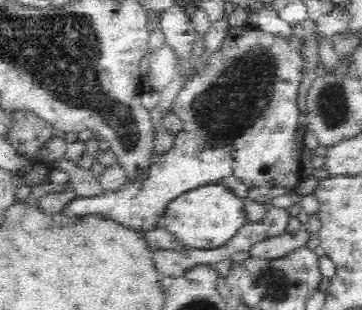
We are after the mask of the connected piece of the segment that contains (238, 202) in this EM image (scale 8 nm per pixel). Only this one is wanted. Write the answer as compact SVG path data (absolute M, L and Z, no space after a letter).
M221 182L200 186L174 198L165 209L162 224L183 246L209 250L225 244L246 223L244 200Z

